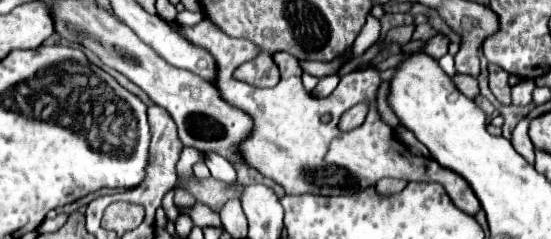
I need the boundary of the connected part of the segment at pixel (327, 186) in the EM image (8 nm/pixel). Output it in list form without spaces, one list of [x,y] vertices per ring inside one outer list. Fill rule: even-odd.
[[[208,18],[196,26],[182,26],[178,22],[168,22],[168,26],[172,26],[194,46],[200,46],[212,54],[218,66],[214,82],[216,90],[230,106],[242,110],[254,122],[252,132],[238,146],[242,160],[250,168],[280,184],[286,194],[352,194],[376,184],[380,178],[404,178],[408,182],[438,182],[460,210],[470,216],[480,210],[480,202],[474,190],[460,174],[442,168],[434,158],[412,154],[398,140],[392,128],[380,120],[376,112],[376,90],[380,86],[380,76],[376,70],[344,74],[338,88],[330,96],[316,98],[310,96],[302,86],[302,68],[298,60],[288,52],[276,52],[272,58],[280,68],[280,84],[274,88],[258,88],[234,78],[234,70],[240,64],[260,54],[260,48],[254,42],[246,38],[230,38]],[[360,102],[368,104],[364,124],[352,132],[340,132],[336,128],[340,114]]]

